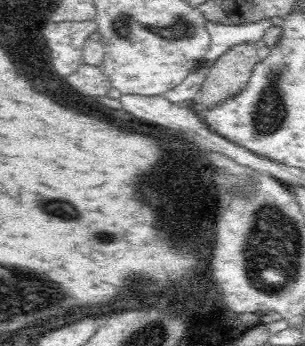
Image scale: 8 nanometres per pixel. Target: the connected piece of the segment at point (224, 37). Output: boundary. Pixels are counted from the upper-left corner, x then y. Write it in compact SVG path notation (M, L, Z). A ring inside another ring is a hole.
M271 21L258 22L248 26L214 26L206 25L212 43L209 46L208 54L205 55L205 66L212 67L221 56L230 53L237 47L254 47L264 34L270 30Z

